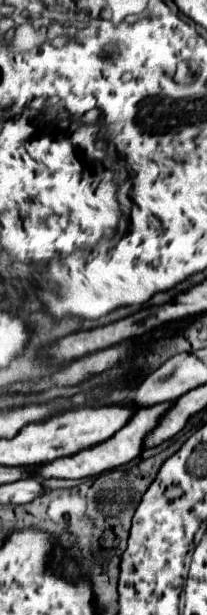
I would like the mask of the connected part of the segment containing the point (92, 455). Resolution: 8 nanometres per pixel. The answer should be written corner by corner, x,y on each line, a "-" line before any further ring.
166,401
166,403
160,403
160,405
152,405
152,407
142,407
136,411
136,415
132,417
132,421
128,425
124,425
116,435
112,435
108,441
102,441
90,449
84,449
80,453
74,453
70,457
60,457
52,463
46,463
46,465
40,465
38,471
36,471
36,477
38,479
48,479
48,477
58,477
58,479
82,479
82,477
92,477
92,475
100,475
104,471
110,471
110,469
116,469
128,461
132,461
134,457
140,455
142,451
142,445
144,445
144,439
146,435
156,429
158,421
164,417
164,413
172,407
174,403
172,401

